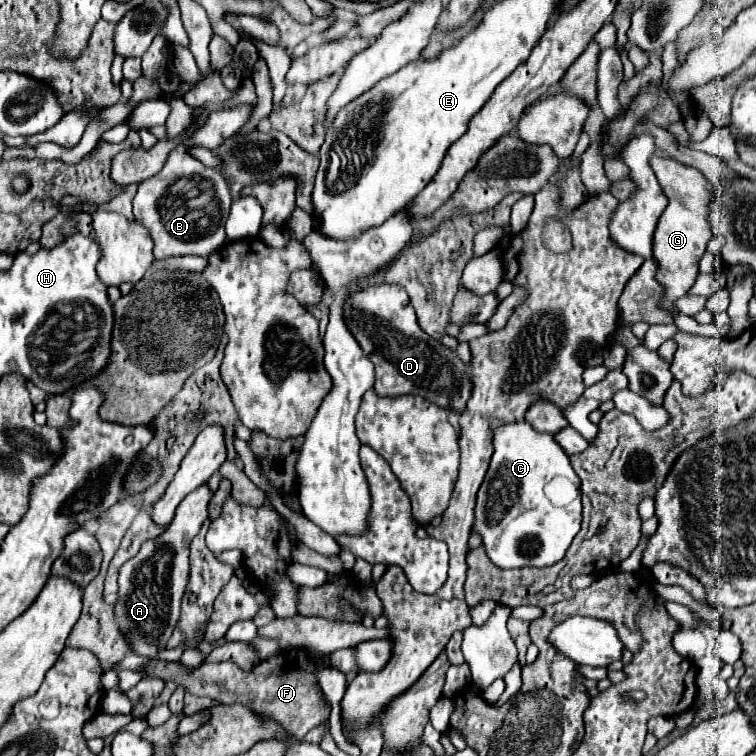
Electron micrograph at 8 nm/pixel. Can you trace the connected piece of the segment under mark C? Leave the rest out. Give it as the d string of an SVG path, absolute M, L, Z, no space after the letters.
M526 422L494 432L494 456L478 490L474 526L488 558L500 568L552 566L570 548L582 522L580 478L552 434L540 434Z

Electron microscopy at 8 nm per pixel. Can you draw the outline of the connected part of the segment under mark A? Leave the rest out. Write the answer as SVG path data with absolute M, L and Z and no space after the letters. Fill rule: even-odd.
M202 484L192 494L188 494L176 508L176 516L170 528L162 536L144 542L140 552L120 570L116 618L120 628L128 634L136 654L156 656L158 648L166 646L174 632L180 616L180 600L188 584L188 544L208 518L208 504L212 496L214 492L208 488L208 484Z

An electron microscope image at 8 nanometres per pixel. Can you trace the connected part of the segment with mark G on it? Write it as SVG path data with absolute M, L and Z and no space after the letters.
M652 156L650 162L660 182L660 188L668 196L668 206L658 220L654 242L652 242L652 258L658 264L656 280L664 286L664 298L660 300L660 308L676 316L678 310L674 306L674 300L682 298L684 292L692 288L698 276L698 262L706 250L708 240L712 238L708 224L708 204L712 200L712 194L708 190L708 182L704 174L698 172L696 168L680 164L674 158L662 158L662 156Z

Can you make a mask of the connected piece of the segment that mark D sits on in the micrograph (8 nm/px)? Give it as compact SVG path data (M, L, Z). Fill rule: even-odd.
M370 284L344 302L344 322L362 352L370 356L376 366L374 390L380 396L420 394L422 398L458 414L464 412L470 398L468 364L464 364L454 350L442 346L428 336L416 322L408 294L396 284Z

